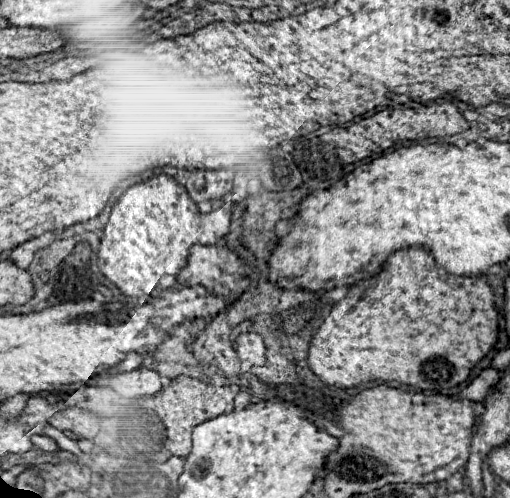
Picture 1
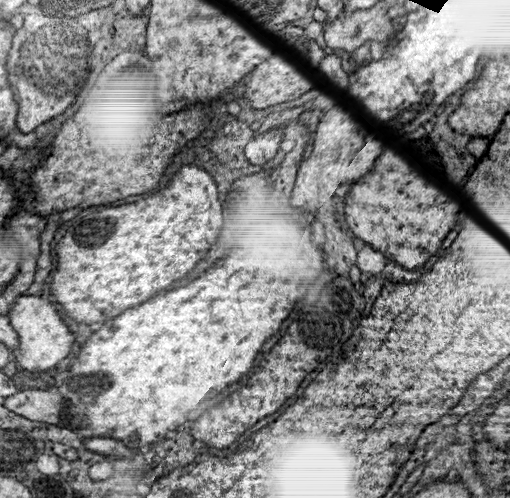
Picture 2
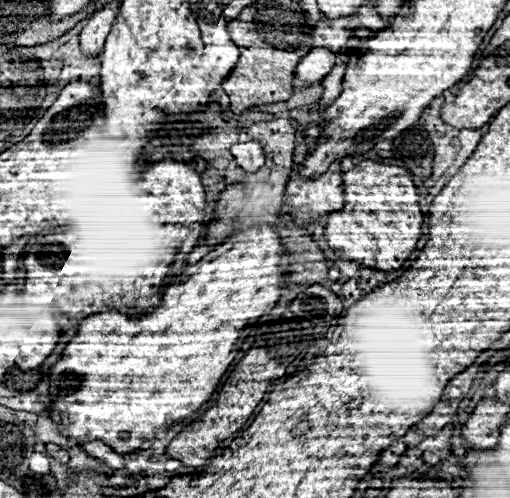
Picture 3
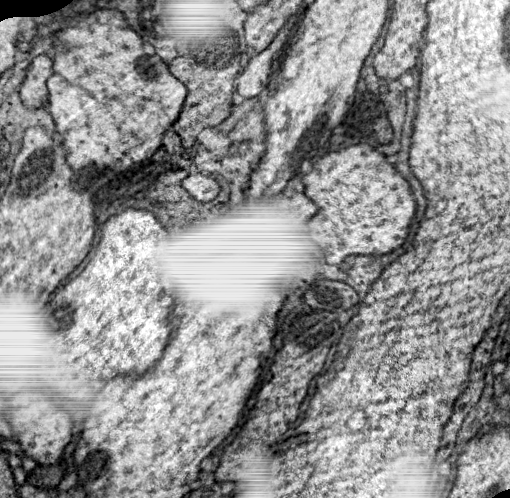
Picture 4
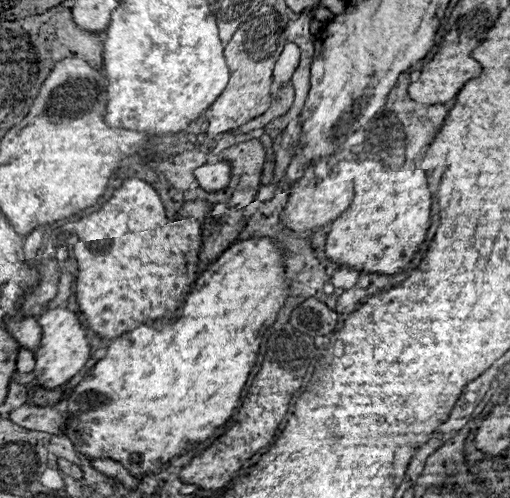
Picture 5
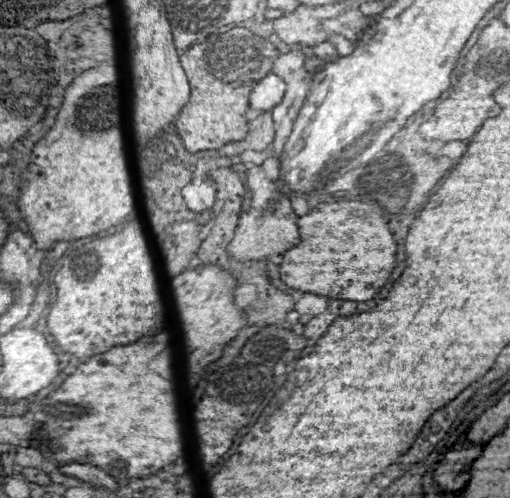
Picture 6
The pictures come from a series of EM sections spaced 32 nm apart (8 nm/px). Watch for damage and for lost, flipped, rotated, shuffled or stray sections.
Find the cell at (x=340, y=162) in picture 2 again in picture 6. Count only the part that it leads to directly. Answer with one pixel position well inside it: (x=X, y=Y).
(x=267, y=231)

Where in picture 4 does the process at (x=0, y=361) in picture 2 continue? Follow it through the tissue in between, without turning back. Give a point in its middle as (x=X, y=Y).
(x=0, y=423)

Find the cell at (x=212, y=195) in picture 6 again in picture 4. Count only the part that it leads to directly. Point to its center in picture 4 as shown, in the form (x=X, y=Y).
(x=204, y=188)

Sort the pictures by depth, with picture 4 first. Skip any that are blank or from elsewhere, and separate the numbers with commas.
4, 1, 3, 5, 6, 2

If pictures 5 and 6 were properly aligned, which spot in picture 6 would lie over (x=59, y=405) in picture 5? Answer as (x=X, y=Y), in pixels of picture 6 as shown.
(x=23, y=417)

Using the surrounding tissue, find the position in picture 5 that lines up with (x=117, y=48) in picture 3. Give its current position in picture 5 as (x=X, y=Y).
(x=125, y=39)

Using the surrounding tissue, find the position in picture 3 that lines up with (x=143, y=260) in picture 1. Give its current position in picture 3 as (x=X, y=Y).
(x=368, y=195)

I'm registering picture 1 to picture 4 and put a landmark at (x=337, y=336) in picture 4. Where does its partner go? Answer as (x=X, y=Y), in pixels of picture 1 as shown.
(x=306, y=139)

